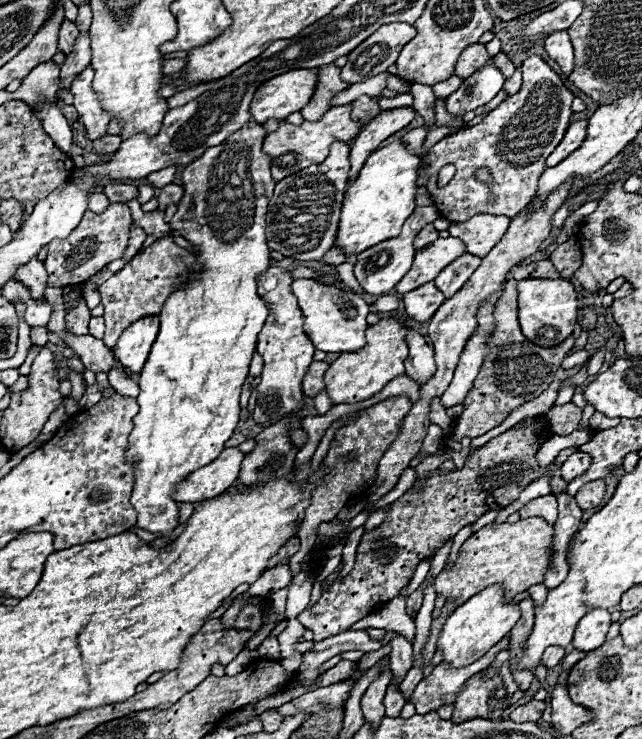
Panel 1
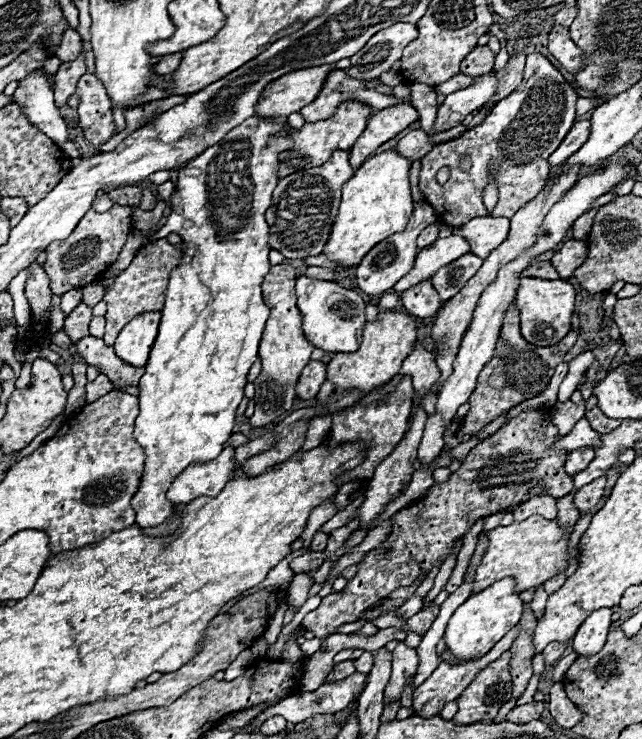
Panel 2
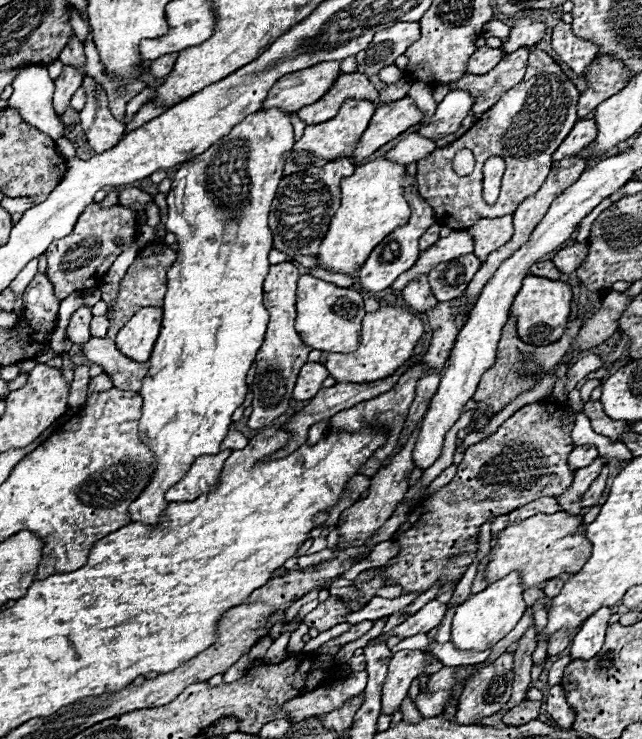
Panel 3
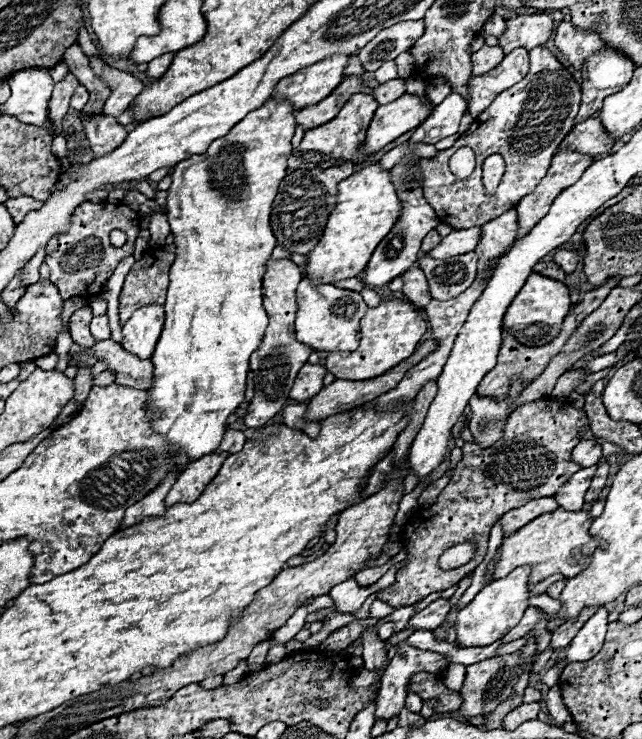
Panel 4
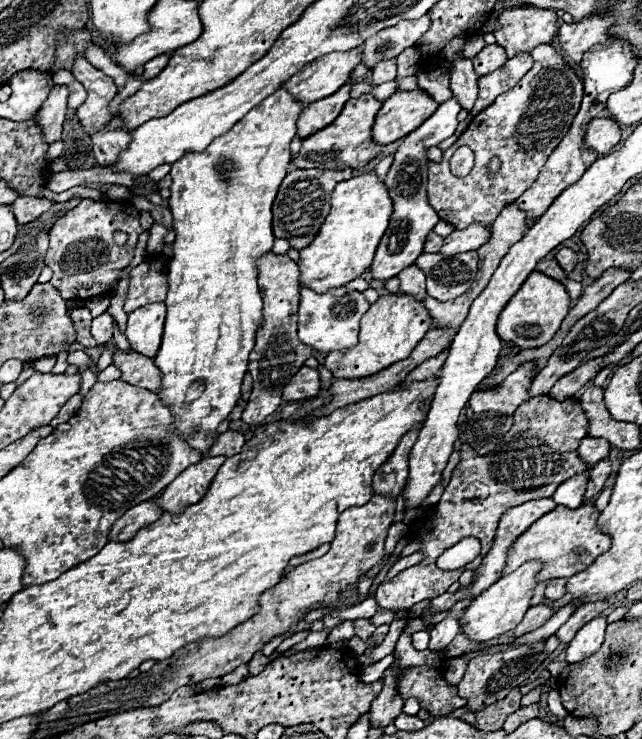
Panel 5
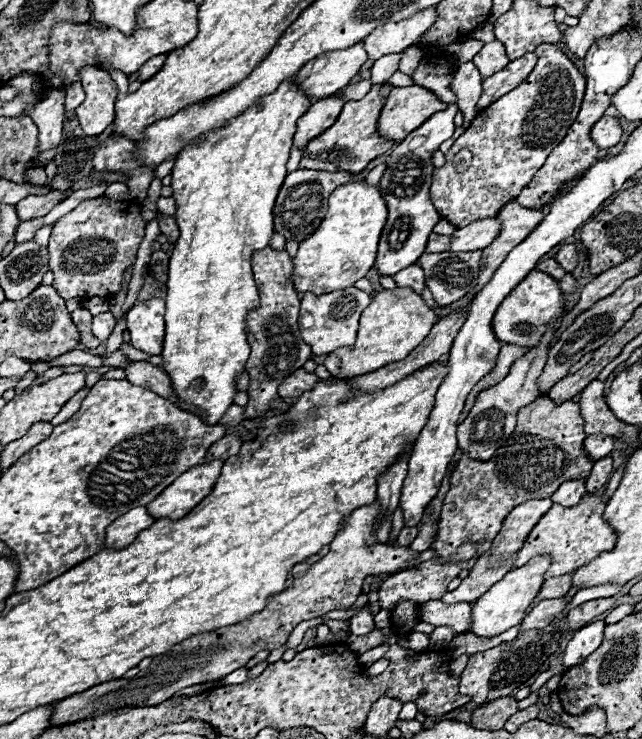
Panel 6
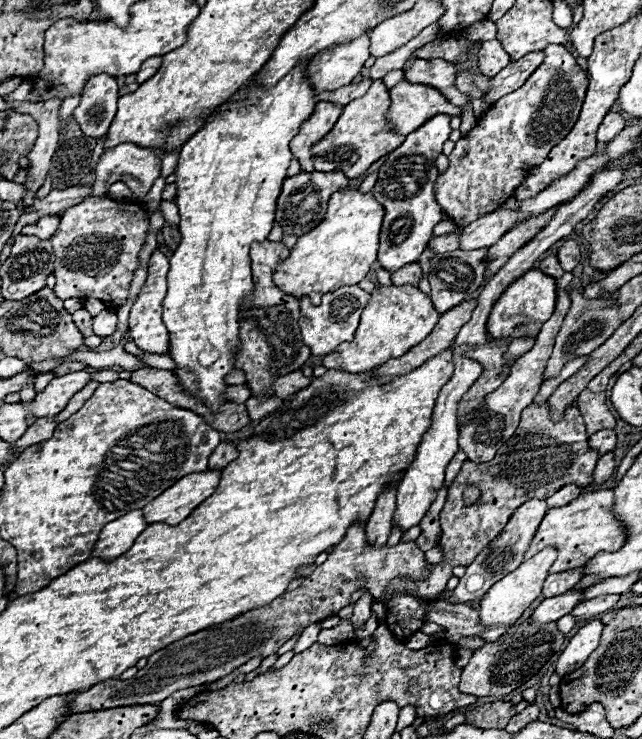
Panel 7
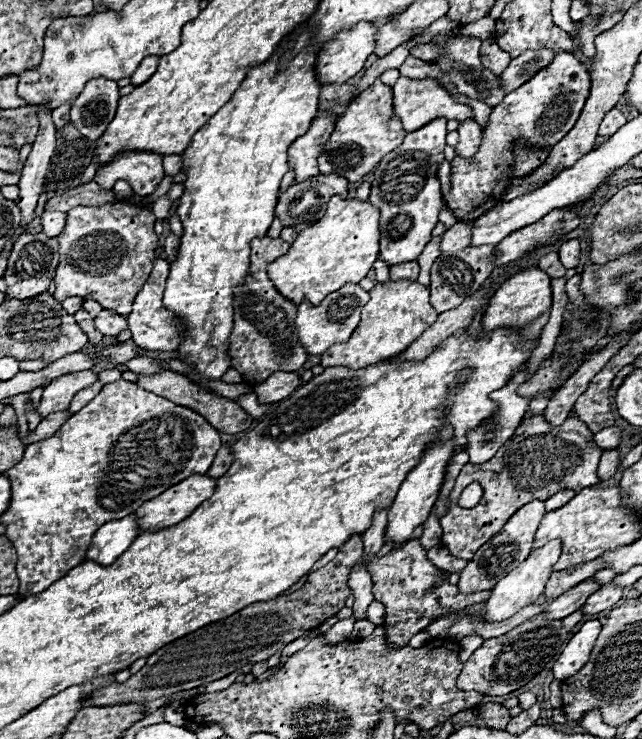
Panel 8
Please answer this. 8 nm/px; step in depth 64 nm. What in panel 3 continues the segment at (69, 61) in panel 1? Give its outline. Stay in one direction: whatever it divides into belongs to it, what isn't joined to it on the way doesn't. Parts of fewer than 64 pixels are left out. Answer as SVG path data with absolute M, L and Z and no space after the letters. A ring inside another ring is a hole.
M64 66L62 74L54 80L56 92L54 92L54 110L58 114L64 114L64 110L70 106L72 94L82 84L82 72L76 66Z

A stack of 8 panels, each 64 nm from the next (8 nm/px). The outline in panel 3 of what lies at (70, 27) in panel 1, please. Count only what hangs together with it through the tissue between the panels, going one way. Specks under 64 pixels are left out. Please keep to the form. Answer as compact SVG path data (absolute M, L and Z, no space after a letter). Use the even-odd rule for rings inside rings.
M72 36L72 38L68 40L68 44L64 46L64 50L60 52L58 60L64 62L64 64L70 64L70 66L78 66L78 68L82 68L82 72L84 72L84 62L86 62L86 60L84 60L82 42L80 42L76 36Z

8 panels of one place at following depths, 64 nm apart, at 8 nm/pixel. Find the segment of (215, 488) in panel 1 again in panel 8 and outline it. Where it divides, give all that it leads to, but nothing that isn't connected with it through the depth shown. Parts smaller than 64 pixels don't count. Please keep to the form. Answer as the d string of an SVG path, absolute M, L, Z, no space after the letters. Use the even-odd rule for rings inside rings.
M194 474L188 480L174 484L172 488L162 492L162 496L148 500L146 504L142 504L142 508L136 510L140 530L158 530L182 522L194 512L194 508L198 508L198 504L212 496L214 488L216 478L210 478L206 474Z

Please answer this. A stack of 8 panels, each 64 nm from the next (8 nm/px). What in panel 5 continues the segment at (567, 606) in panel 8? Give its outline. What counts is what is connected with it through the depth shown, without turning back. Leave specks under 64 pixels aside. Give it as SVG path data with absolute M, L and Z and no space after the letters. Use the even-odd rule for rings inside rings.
M542 604L532 606L532 608L524 614L522 622L512 630L512 632L514 632L514 638L520 638L522 634L540 628L548 618L552 618L552 614L554 614L554 610L550 610L548 606L542 606Z

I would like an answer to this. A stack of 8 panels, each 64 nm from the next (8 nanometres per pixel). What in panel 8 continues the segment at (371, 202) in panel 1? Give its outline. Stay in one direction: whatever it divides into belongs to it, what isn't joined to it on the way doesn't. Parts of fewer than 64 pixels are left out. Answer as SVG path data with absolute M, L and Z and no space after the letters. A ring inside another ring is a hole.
M332 196L324 218L312 228L306 228L306 232L300 232L288 254L280 256L268 266L270 280L278 292L282 292L282 296L288 300L294 300L294 304L308 300L314 306L344 284L358 284L378 260L378 220L380 210L370 202L362 202L358 198L342 200L340 196Z

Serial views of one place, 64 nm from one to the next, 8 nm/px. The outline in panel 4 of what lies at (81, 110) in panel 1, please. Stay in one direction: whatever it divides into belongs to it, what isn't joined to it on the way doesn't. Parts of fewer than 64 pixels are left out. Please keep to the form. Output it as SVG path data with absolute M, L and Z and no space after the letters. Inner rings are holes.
M86 114L82 116L82 126L96 156L112 152L128 136L126 128L118 124L114 116L108 114Z

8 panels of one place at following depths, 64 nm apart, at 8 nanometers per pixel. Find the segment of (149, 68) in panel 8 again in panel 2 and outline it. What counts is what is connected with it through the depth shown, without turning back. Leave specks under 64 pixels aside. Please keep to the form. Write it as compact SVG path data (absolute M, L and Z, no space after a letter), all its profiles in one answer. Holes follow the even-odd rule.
M174 54L174 56L164 56L164 58L158 62L156 72L158 72L158 74L172 74L172 72L178 68L180 60L182 60L182 56L180 56L180 54Z

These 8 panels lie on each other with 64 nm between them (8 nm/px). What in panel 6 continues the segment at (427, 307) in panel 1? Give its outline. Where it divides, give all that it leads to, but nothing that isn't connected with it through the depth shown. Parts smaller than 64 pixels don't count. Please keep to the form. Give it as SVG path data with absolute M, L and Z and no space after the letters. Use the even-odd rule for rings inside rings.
M412 264L410 268L404 268L402 272L394 274L394 280L396 280L398 288L412 288L416 294L422 294L422 290L426 286L424 272L416 264Z

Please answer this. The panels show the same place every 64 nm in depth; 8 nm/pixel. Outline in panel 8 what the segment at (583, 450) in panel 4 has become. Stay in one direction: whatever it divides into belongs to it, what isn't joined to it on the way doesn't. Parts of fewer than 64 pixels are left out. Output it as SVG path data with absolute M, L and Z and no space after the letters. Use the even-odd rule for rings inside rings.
M616 426L604 428L598 434L594 434L594 444L602 450L612 450L620 444L620 430Z

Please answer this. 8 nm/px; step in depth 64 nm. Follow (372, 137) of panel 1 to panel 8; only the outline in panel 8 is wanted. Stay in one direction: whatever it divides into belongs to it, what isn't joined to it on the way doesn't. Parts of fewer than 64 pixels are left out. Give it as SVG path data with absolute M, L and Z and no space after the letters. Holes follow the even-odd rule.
M400 76L398 82L392 86L392 94L394 94L394 116L402 122L404 132L414 132L418 128L422 128L422 124L428 124L430 120L436 120L438 116L446 118L446 120L466 120L466 118L474 118L472 108L466 104L458 104L452 100L450 92L444 90L436 80L412 80L406 76Z

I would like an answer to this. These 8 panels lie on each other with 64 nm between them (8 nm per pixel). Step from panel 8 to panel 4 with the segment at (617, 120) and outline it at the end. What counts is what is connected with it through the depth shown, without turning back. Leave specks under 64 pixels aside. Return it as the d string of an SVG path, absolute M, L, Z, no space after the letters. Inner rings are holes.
M598 118L584 120L572 128L572 132L562 140L560 148L576 150L580 154L604 154L614 146L614 140L606 136L602 122Z

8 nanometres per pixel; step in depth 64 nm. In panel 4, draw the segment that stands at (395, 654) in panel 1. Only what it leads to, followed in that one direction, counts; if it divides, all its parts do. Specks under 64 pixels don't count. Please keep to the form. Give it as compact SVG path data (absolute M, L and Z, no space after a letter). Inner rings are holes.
M402 644L398 654L390 660L386 666L382 680L380 680L380 690L376 698L376 718L390 720L404 708L406 700L406 688L408 682L414 674L418 672L442 672L448 668L444 656L436 652L426 652L426 650L416 650L412 646Z

